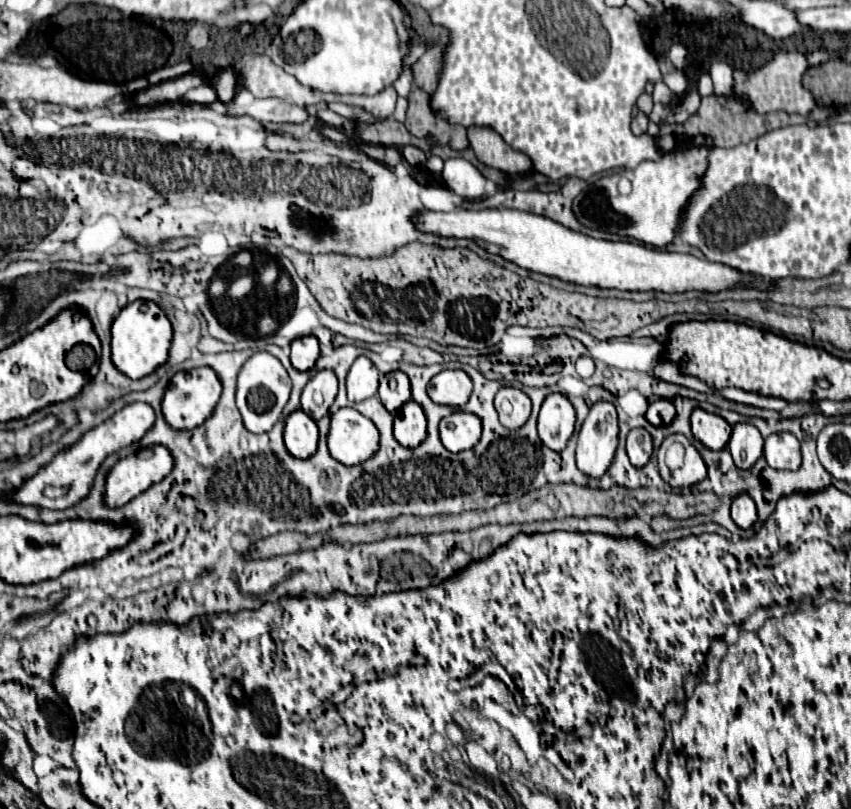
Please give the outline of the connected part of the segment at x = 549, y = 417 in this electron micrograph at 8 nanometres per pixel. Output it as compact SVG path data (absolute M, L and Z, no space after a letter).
M551 393L541 405L539 411L539 437L541 441L553 449L563 451L567 447L569 437L575 431L575 409L569 399L561 393Z

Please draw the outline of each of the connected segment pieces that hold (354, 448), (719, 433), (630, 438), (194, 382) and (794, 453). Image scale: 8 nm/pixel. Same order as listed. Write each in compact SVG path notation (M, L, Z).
M351 407L339 409L331 417L329 453L343 465L359 465L379 449L379 429L367 417Z
M695 409L691 415L691 427L695 439L699 439L705 447L719 451L727 445L731 437L731 425L713 413L707 413L703 409Z
M631 429L627 435L627 453L635 467L645 467L653 455L653 439L645 429Z
M197 367L191 371L179 371L163 397L163 415L173 429L195 429L203 425L207 417L211 417L221 395L221 381L211 367Z
M775 433L765 439L763 455L773 469L789 469L795 471L801 465L801 451L799 441L793 433Z

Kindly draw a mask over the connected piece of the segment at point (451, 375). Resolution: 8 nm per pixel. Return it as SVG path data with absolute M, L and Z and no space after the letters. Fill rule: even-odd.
M445 369L437 373L427 385L427 393L435 403L449 405L455 409L463 407L469 401L471 389L473 389L473 381L461 369Z

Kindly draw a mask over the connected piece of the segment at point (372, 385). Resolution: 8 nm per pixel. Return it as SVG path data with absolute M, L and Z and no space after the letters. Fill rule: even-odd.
M367 357L355 359L355 363L349 369L347 375L347 395L349 401L359 403L363 399L369 399L377 393L379 381L377 381L377 369Z

